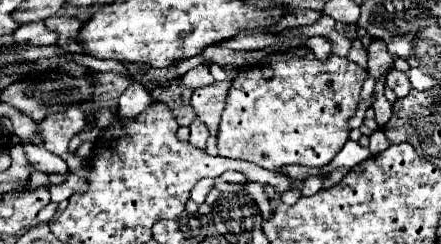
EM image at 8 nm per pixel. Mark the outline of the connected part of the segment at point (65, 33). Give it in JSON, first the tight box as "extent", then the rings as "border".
{"extent":[45,16,83,54],"border":[[[53,16],[45,20],[45,26],[49,30],[59,32],[59,46],[65,48],[71,54],[83,54],[83,48],[79,46],[79,30],[83,28],[83,22],[77,18],[67,18],[67,16]]]}

